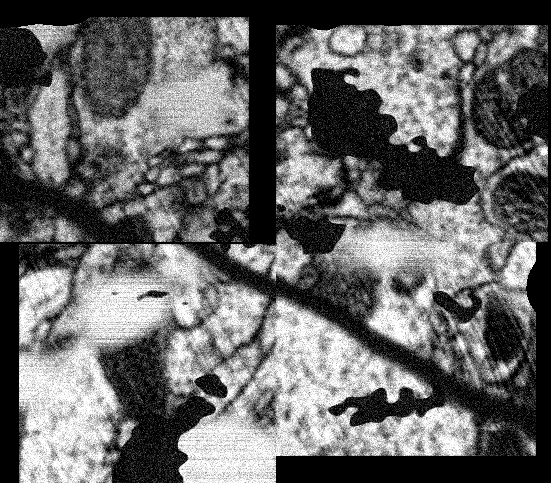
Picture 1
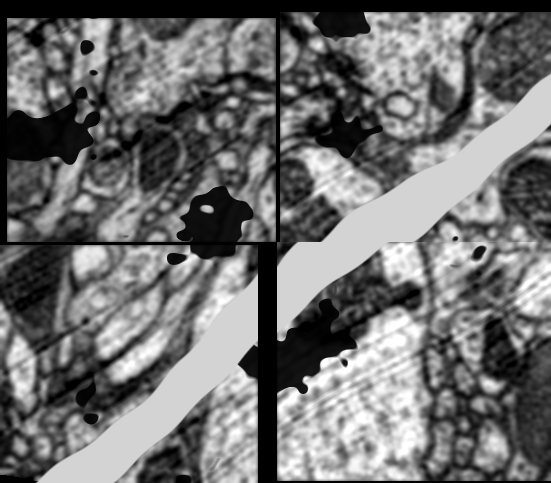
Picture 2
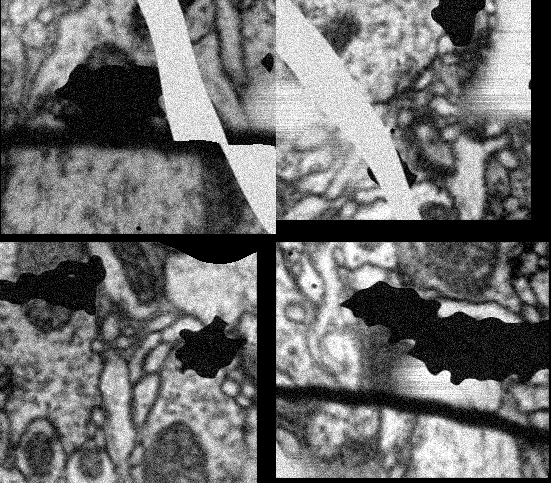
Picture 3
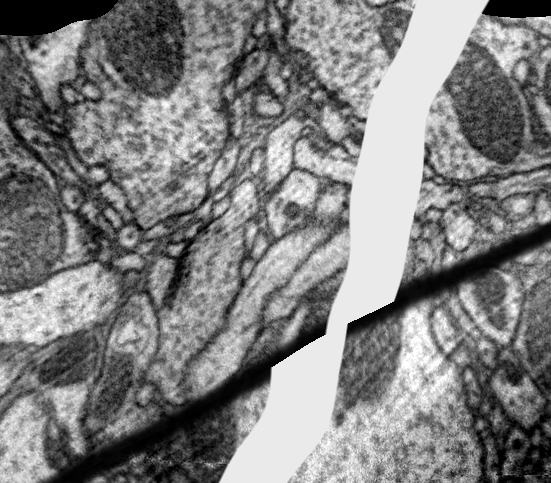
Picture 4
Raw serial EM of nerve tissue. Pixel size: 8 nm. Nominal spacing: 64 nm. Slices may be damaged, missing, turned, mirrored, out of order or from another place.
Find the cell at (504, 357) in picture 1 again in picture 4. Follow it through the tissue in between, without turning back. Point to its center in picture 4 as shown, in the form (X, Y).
(493, 299)

